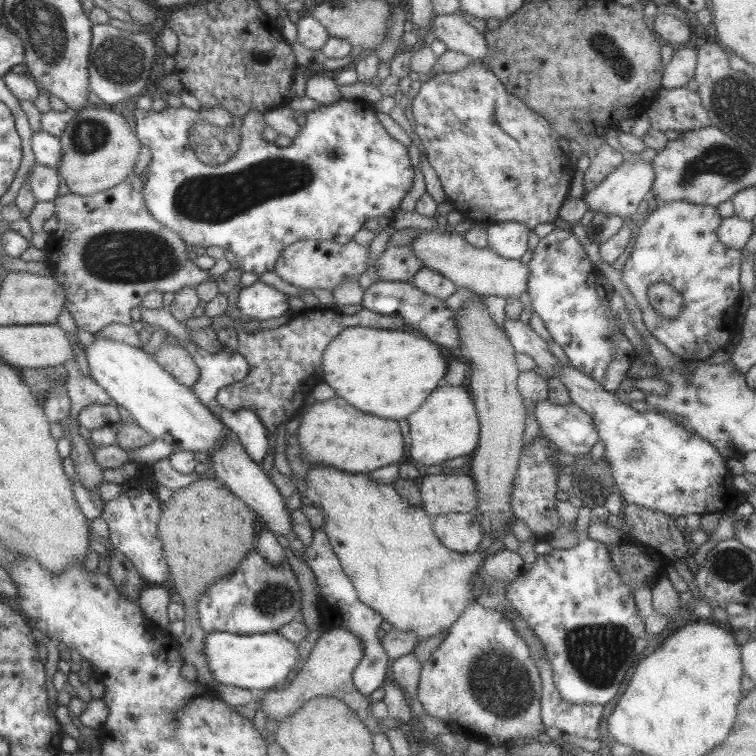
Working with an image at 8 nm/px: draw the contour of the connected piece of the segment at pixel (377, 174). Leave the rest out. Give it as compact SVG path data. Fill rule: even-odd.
M342 98L342 102L338 101L330 106L321 105L316 107L306 113L306 124L300 128L300 135L292 141L290 146L286 147L278 146L276 143L264 140L262 133L264 129L268 127L266 120L264 120L264 113L250 111L247 116L244 116L242 143L236 151L236 154L225 164L209 165L203 163L196 156L195 150L192 150L188 140L188 131L192 129L192 125L196 125L200 120L220 128L230 127L230 124L232 124L232 116L230 116L226 108L216 107L195 111L186 108L184 105L179 108L174 108L167 103L166 107L160 113L152 111L152 109L138 109L135 112L136 134L141 144L147 146L152 155L152 160L146 169L148 179L143 187L145 206L148 207L150 214L152 214L158 222L161 222L165 227L176 232L190 249L201 246L204 248L208 248L208 246L220 246L235 254L236 262L239 263L244 273L251 272L258 276L266 272L274 271L276 262L278 258L280 258L282 251L287 246L299 240L328 240L337 242L338 244L346 244L353 240L352 237L364 226L364 222L368 222L368 220L372 220L372 218L380 218L380 216L391 220L400 209L400 204L402 204L404 196L412 190L412 182L414 182L414 166L408 155L408 147L396 141L388 134L379 122L376 114L374 114L374 111L374 108L372 110L370 110L370 108L364 108L361 102L348 102L348 99L345 98Z

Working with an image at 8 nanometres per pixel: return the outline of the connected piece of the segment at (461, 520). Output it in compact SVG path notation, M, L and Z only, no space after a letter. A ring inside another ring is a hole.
M474 512L438 515L432 528L445 548L460 554L474 553L482 542L482 528Z

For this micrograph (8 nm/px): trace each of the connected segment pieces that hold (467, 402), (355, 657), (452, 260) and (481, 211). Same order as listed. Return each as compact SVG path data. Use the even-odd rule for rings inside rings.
M440 384L428 400L408 417L410 427L410 462L424 469L432 465L467 456L478 448L480 425L471 392L464 385Z
M331 626L316 641L305 666L298 671L298 674L291 683L284 683L280 686L272 687L264 692L260 692L253 701L256 708L261 708L267 720L275 720L279 723L284 718L298 712L303 704L316 696L332 696L345 702L368 727L372 734L378 732L386 733L386 726L381 723L381 719L376 718L371 711L371 700L369 695L360 695L359 690L353 683L353 672L363 657L363 644L353 632Z
M421 230L410 245L415 255L424 263L424 268L437 271L460 288L466 287L484 297L501 296L505 299L520 298L527 290L528 264L522 264L520 259L504 258L488 247L476 248L459 234Z
M481 62L473 64L457 72L440 73L435 77L425 80L418 94L412 101L412 111L415 116L415 131L425 146L429 163L434 168L442 186L445 190L446 200L460 212L464 219L470 222L491 223L497 221L514 221L527 224L531 229L543 222L553 222L559 216L559 210L563 202L570 196L572 181L575 175L575 165L570 161L568 153L564 152L558 145L558 134L540 114L526 106L515 94L500 82L500 79Z

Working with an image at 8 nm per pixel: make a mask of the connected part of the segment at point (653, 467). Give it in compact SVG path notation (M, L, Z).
M560 365L557 377L568 389L572 402L593 416L599 438L606 447L604 456L612 470L615 488L619 490L619 494L622 494L624 505L636 504L675 517L694 513L700 515L715 513L724 516L728 512L735 512L741 504L749 502L750 495L734 487L735 476L728 469L721 452L708 440L704 440L698 434L693 435L676 421L660 413L636 411L625 402L625 399L617 397L612 391L605 390L602 383L596 382L591 376L571 365Z

